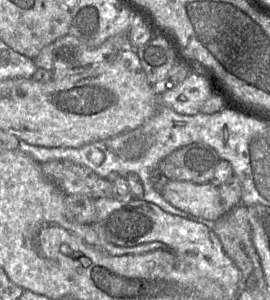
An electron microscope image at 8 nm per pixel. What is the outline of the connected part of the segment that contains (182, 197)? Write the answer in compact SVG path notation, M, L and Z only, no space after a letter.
M169 180L160 193L174 207L207 220L216 221L227 213L218 187L210 183Z

